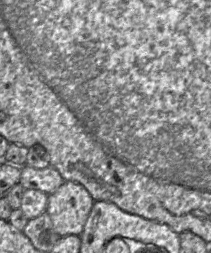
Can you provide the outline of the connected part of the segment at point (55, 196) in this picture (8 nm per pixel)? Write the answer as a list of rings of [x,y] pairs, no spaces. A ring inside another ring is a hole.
[[[64,181],[54,193],[49,194],[46,212],[49,214],[53,228],[58,235],[61,237],[80,235],[93,203],[93,198],[81,184]]]

